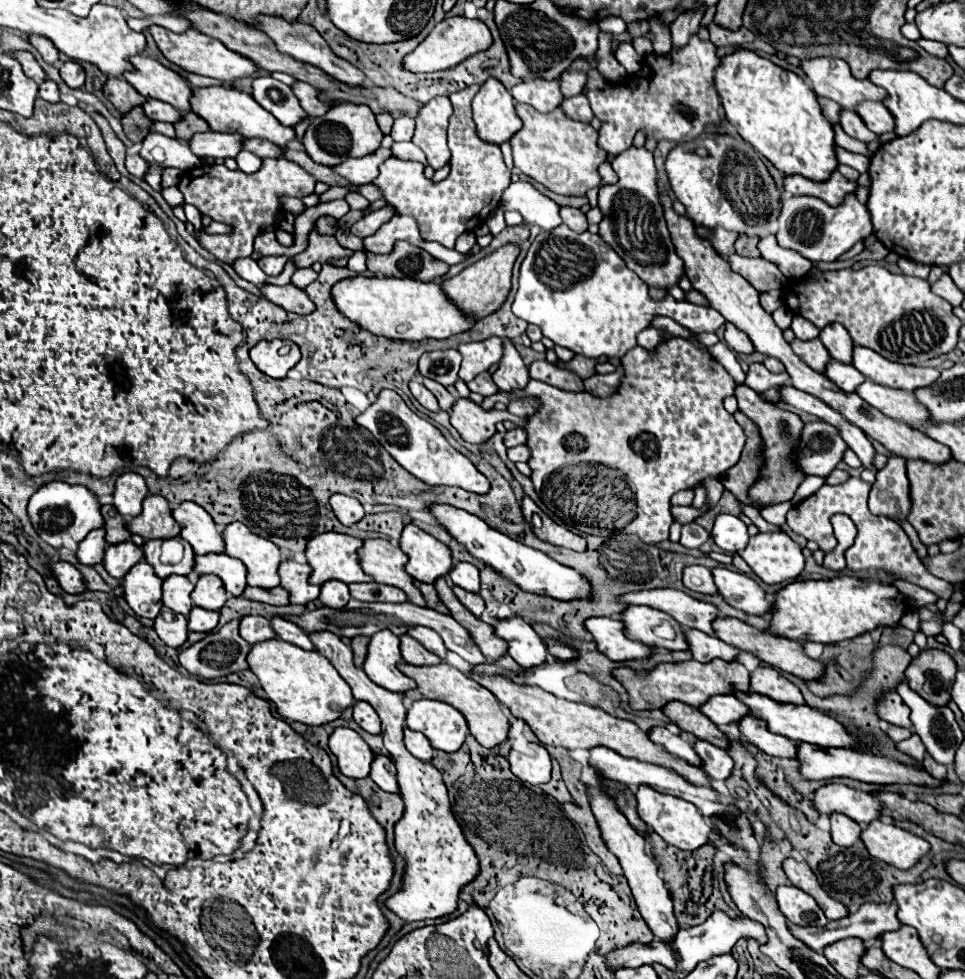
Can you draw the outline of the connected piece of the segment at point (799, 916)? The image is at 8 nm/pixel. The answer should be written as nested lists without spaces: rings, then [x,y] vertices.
[[[780,886],[776,890],[776,900],[780,910],[786,914],[788,922],[798,926],[824,926],[828,920],[816,900],[796,886]]]

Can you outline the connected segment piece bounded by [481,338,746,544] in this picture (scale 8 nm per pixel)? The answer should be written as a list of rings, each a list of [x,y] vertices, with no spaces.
[[[666,338],[660,346],[656,346],[656,350],[644,350],[640,346],[628,350],[628,354],[622,358],[622,366],[626,370],[626,376],[622,378],[622,384],[620,388],[608,396],[608,398],[596,398],[596,396],[590,396],[588,392],[564,392],[560,388],[554,388],[546,382],[540,382],[540,380],[530,380],[526,384],[526,388],[520,388],[520,390],[498,390],[496,394],[486,397],[481,406],[485,410],[490,410],[497,402],[504,402],[506,406],[512,402],[512,400],[522,400],[522,398],[528,398],[528,394],[534,394],[540,402],[538,410],[526,418],[526,434],[528,434],[528,440],[526,440],[526,446],[530,450],[530,460],[528,460],[528,466],[532,468],[532,482],[534,482],[534,488],[536,488],[536,494],[540,496],[540,500],[546,504],[546,508],[556,516],[556,520],[568,528],[574,528],[576,532],[582,532],[582,534],[592,534],[592,536],[610,536],[614,532],[626,532],[626,534],[638,534],[642,542],[646,544],[658,544],[658,542],[664,542],[670,538],[670,526],[672,526],[672,516],[670,516],[670,498],[672,494],[676,494],[678,490],[686,490],[686,488],[696,488],[698,484],[702,484],[706,478],[714,476],[714,478],[722,478],[724,472],[728,472],[740,458],[740,452],[744,448],[744,432],[742,428],[736,424],[736,420],[732,418],[732,414],[728,414],[722,406],[722,400],[726,396],[732,396],[732,390],[736,386],[736,382],[730,378],[730,374],[710,356],[710,352],[706,350],[700,350],[696,346],[692,346],[688,340],[684,338]]]

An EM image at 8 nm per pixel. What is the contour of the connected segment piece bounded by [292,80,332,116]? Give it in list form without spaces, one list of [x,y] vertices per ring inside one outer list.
[[[296,80],[292,84],[292,92],[296,94],[296,98],[300,100],[300,106],[310,114],[310,116],[320,116],[324,114],[330,106],[330,104],[324,104],[318,100],[318,90],[314,86],[310,86],[308,82],[302,82],[302,80]]]

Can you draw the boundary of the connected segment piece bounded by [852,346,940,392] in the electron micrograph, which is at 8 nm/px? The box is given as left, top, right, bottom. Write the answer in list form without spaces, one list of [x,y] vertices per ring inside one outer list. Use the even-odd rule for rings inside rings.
[[[854,346],[852,366],[878,384],[890,388],[902,388],[908,392],[932,384],[940,374],[936,368],[922,368],[922,366],[910,366],[910,364],[898,364],[886,360],[874,350],[864,346]]]

